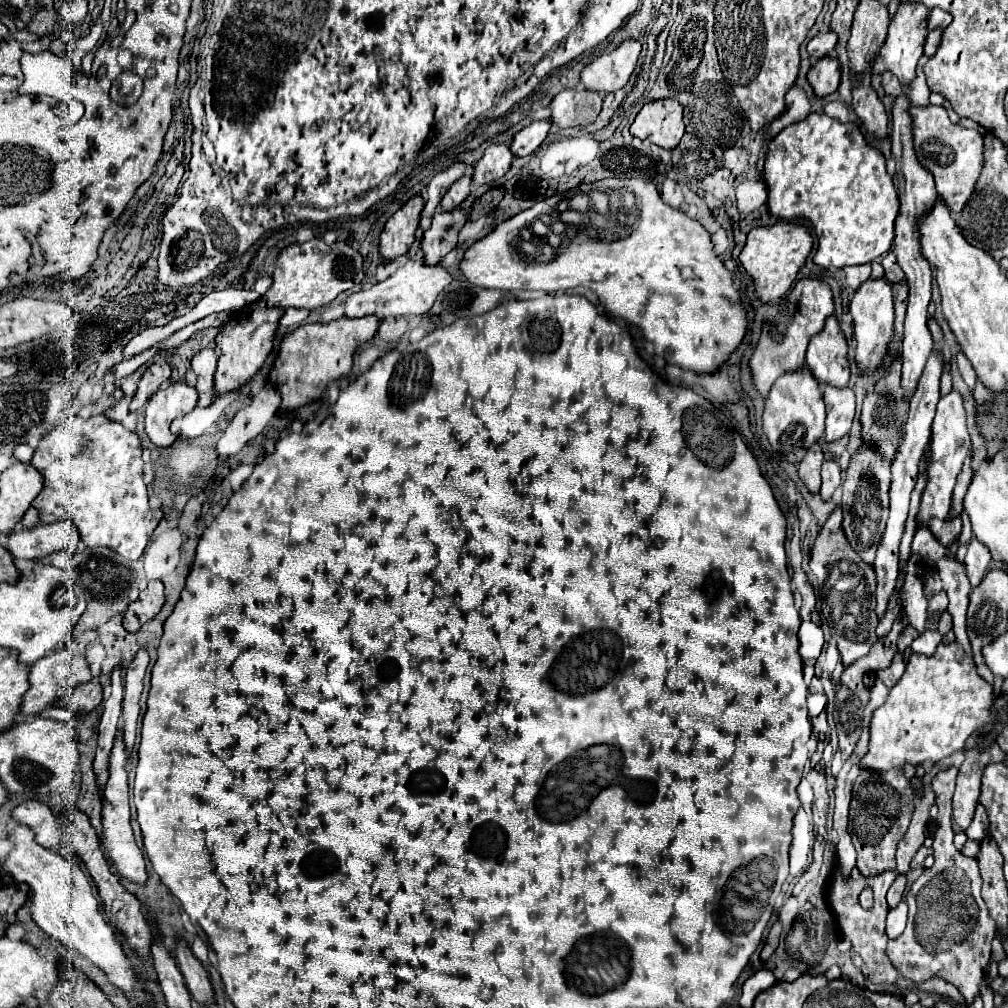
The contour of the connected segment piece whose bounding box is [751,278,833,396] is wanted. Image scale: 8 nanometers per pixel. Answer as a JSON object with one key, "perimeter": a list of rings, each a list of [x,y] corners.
{"perimeter":[[[801,278],[793,290],[783,296],[767,314],[759,344],[751,358],[751,370],[753,370],[753,382],[755,388],[767,396],[773,382],[791,370],[797,370],[805,364],[805,352],[811,336],[823,330],[825,320],[833,314],[833,298],[829,284],[813,278]]]}

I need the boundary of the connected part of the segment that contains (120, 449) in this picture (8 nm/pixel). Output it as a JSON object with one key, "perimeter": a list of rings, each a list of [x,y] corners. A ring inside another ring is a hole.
{"perimeter":[[[91,416],[89,420],[75,418],[71,426],[55,428],[47,436],[43,436],[39,448],[35,450],[31,464],[45,478],[45,488],[41,490],[41,496],[33,500],[31,506],[39,512],[39,520],[43,524],[71,520],[79,528],[81,540],[89,548],[103,546],[121,554],[123,558],[137,560],[143,554],[155,526],[163,518],[161,508],[153,510],[147,502],[147,486],[143,482],[141,454],[143,454],[143,448],[137,434],[125,430],[119,422],[107,420],[105,416]]]}

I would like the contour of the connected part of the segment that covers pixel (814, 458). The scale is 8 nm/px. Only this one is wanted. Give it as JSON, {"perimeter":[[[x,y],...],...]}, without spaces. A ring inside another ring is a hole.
{"perimeter":[[[817,442],[813,444],[813,448],[809,448],[805,458],[799,462],[799,478],[813,494],[817,494],[821,488],[821,476],[819,476],[821,464],[823,464],[823,450],[821,444]]]}

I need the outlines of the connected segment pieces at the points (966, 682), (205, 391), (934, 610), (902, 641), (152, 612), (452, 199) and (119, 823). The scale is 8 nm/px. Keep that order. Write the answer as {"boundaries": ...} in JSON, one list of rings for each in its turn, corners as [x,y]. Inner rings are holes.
{"boundaries":[[[[957,642],[939,644],[933,656],[913,654],[907,662],[905,674],[891,688],[887,702],[873,712],[869,752],[861,758],[861,766],[873,768],[873,770],[889,770],[895,766],[903,768],[903,764],[917,766],[917,764],[923,764],[925,760],[939,762],[941,758],[947,758],[957,750],[965,750],[965,744],[973,734],[977,734],[979,738],[985,738],[997,726],[999,718],[997,718],[997,712],[993,710],[995,700],[997,700],[997,694],[993,686],[989,686],[977,674],[973,658],[967,656]]],[[[209,348],[201,350],[193,362],[191,368],[197,374],[197,392],[199,392],[199,404],[201,408],[211,406],[215,402],[215,390],[213,390],[213,374],[215,374],[215,366],[217,366],[217,354]]],[[[939,592],[937,596],[933,596],[931,600],[929,600],[929,610],[927,610],[927,614],[929,616],[939,616],[939,612],[941,610],[945,610],[949,603],[946,592]]],[[[905,626],[903,632],[901,632],[901,636],[899,636],[899,640],[897,640],[897,650],[903,654],[903,650],[905,650],[915,638],[917,638],[917,632],[915,632],[911,626]]],[[[151,580],[147,588],[141,592],[137,602],[131,602],[127,608],[127,614],[123,618],[123,628],[127,632],[137,632],[147,620],[155,618],[165,604],[163,596],[163,584],[159,580]]],[[[471,176],[459,178],[459,180],[447,190],[445,198],[441,200],[443,210],[453,210],[453,208],[457,208],[457,206],[469,196],[469,192],[471,192]]],[[[121,728],[117,732],[117,740],[111,750],[111,760],[109,760],[109,780],[103,790],[103,850],[113,858],[117,870],[125,880],[131,880],[135,884],[145,884],[147,872],[145,872],[145,860],[143,852],[137,848],[133,840],[133,830],[129,826],[129,796],[127,796],[127,760],[129,756],[125,754],[125,744],[121,736]]]]}

